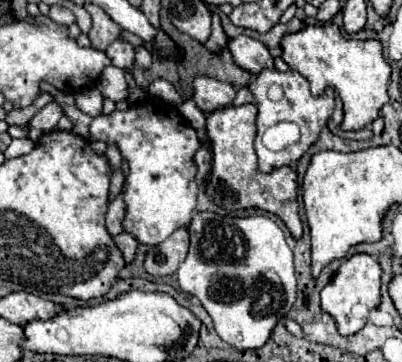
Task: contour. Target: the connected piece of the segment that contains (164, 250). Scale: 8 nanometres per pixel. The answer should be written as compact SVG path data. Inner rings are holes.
M178 228L162 244L152 246L148 250L144 260L144 270L154 278L174 274L188 254L188 244L190 244L188 228Z

